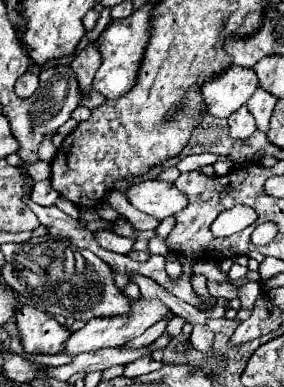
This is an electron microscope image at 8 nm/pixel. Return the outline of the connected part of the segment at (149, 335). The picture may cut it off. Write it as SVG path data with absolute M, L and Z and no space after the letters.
M165 319L157 322L155 325L147 329L145 333L143 333L143 335L132 339L131 341L129 341L129 343L126 343L122 347L136 349L145 345L149 345L165 331L169 321L170 319Z

